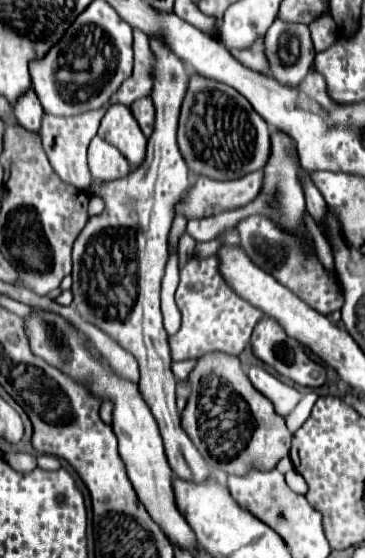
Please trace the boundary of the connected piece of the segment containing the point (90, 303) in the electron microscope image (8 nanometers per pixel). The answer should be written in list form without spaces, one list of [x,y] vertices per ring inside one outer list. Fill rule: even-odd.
[[[148,36],[150,38],[150,50],[154,50],[154,90],[150,92],[150,98],[156,108],[156,120],[154,120],[154,132],[148,138],[148,152],[146,160],[140,168],[130,172],[126,178],[112,180],[112,182],[94,182],[88,188],[90,196],[100,196],[106,204],[104,212],[100,216],[94,216],[88,220],[84,230],[74,242],[72,248],[72,294],[74,294],[74,308],[80,312],[80,316],[106,332],[110,338],[114,338],[124,350],[134,354],[134,358],[140,364],[140,382],[138,388],[142,390],[142,398],[152,410],[160,436],[164,440],[166,458],[170,462],[170,468],[174,470],[176,478],[186,478],[186,482],[204,482],[210,476],[210,468],[204,464],[202,456],[198,454],[196,446],[190,442],[186,432],[180,426],[180,416],[176,410],[176,378],[172,374],[172,358],[168,350],[168,334],[162,326],[162,312],[160,312],[160,284],[162,284],[162,270],[166,268],[166,236],[170,232],[170,224],[174,220],[174,208],[178,200],[184,196],[184,192],[190,188],[188,178],[188,166],[178,150],[176,144],[176,128],[178,128],[178,114],[180,104],[186,94],[190,68],[162,42],[160,36]]]

